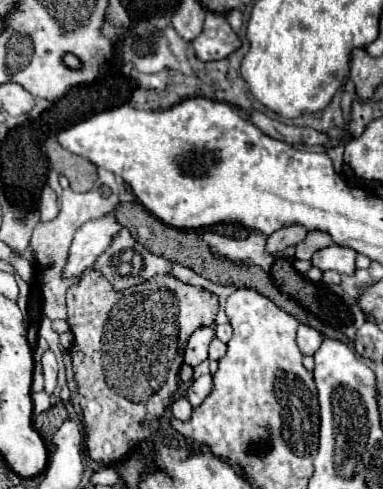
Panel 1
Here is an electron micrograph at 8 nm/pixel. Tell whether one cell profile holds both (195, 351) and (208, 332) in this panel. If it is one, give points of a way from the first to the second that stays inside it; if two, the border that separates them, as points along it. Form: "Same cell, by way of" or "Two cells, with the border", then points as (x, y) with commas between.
Same cell, by way of (199, 344)

